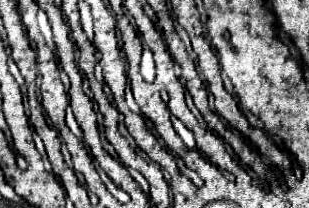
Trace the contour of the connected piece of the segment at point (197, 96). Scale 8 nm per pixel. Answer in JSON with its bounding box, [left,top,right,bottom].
[188,90,208,114]

